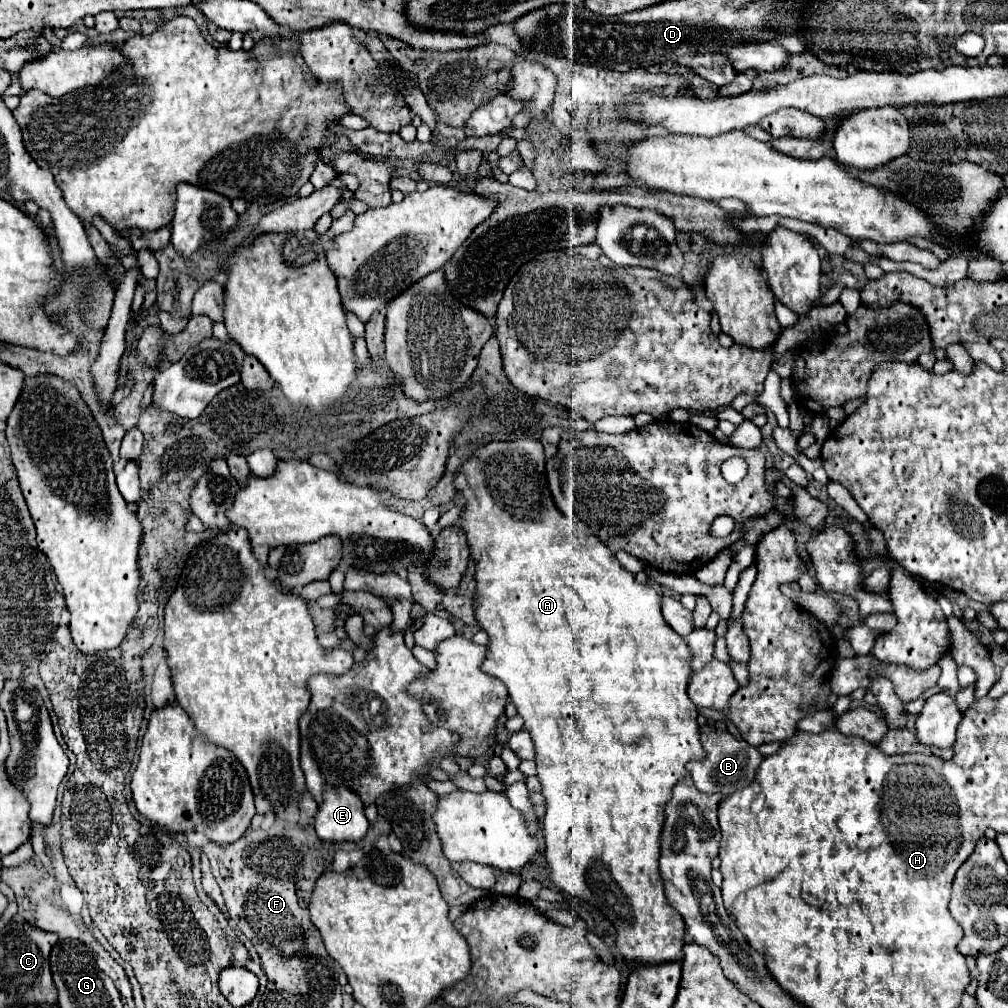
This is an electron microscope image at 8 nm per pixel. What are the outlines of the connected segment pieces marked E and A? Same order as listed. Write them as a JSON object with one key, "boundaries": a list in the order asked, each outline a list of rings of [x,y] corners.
{"boundaries":[[[[325,784],[323,802],[319,804],[319,810],[315,814],[317,836],[321,840],[329,840],[329,842],[343,842],[343,840],[359,842],[361,838],[365,838],[367,828],[369,828],[369,822],[367,822],[367,818],[363,814],[363,802],[361,802],[361,798],[357,798],[357,794],[353,794],[345,786],[335,788],[335,786]]],[[[513,440],[513,442],[489,442],[473,452],[469,460],[461,464],[453,480],[455,488],[465,496],[465,506],[461,512],[461,530],[467,534],[467,544],[471,550],[471,560],[475,562],[475,582],[477,590],[473,596],[475,618],[479,626],[489,634],[487,656],[481,662],[481,670],[499,678],[507,690],[511,702],[517,706],[519,716],[525,720],[525,730],[531,734],[535,744],[535,762],[537,778],[543,786],[543,796],[547,798],[547,812],[543,818],[543,836],[545,836],[545,856],[551,866],[553,884],[571,894],[579,896],[593,906],[597,906],[617,928],[617,952],[627,960],[641,960],[643,964],[657,964],[667,960],[683,958],[683,932],[685,924],[681,916],[669,906],[663,882],[659,876],[659,836],[665,820],[663,808],[669,802],[673,782],[679,782],[689,776],[685,770],[687,760],[705,758],[705,750],[699,742],[699,724],[697,708],[687,696],[691,652],[687,642],[673,632],[671,626],[661,616],[661,596],[653,586],[637,584],[633,572],[625,570],[609,546],[597,538],[585,522],[575,514],[565,514],[555,506],[545,474],[545,454],[539,440]]]]}

